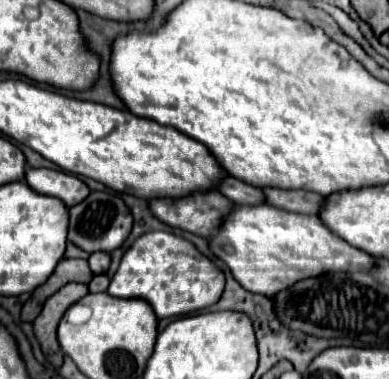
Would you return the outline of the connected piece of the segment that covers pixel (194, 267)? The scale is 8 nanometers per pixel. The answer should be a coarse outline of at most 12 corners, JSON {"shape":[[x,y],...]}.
{"shape":[[172,233],[124,253],[108,293],[158,319],[214,305],[224,273]]}

